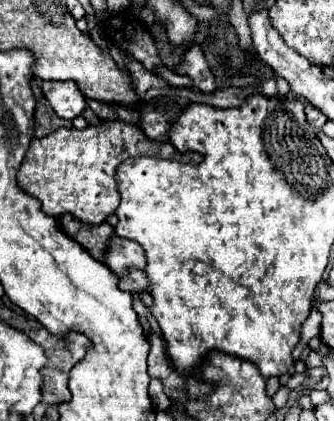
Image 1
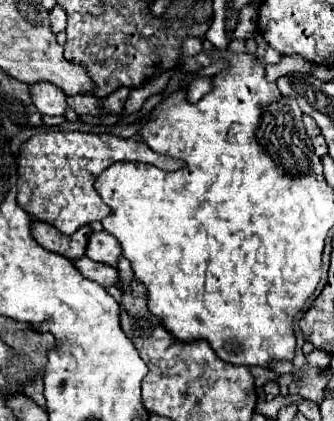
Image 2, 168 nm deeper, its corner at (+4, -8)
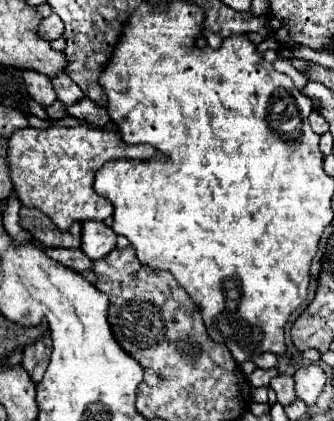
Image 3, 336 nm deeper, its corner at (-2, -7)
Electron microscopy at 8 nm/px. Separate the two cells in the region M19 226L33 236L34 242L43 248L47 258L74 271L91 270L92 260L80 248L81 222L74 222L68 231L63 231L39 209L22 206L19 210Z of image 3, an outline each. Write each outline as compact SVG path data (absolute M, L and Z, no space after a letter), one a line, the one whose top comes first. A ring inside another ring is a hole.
M22 206L19 210L19 226L33 236L42 248L78 249L81 246L81 222L74 222L68 231L61 230L39 209Z
M43 248L43 251L45 251L47 258L54 259L74 271L91 270L92 260L81 251L81 248Z

